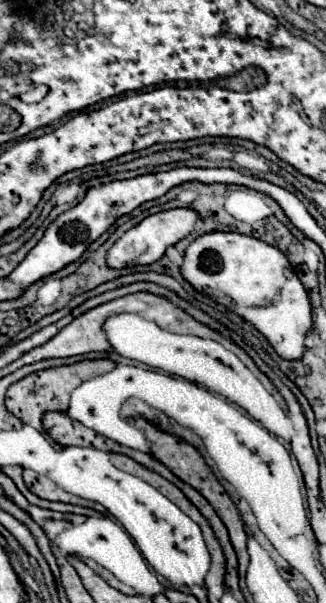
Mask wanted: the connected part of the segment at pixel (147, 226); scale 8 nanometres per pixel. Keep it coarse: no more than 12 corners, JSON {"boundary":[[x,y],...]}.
{"boundary":[[200,215],[146,217],[108,251],[112,269],[150,265],[184,239]]}

